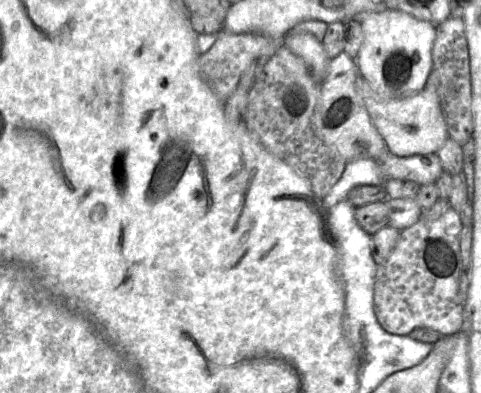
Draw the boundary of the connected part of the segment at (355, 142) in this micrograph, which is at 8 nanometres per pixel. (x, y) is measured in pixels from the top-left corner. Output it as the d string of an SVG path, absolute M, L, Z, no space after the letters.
M345 52L331 58L326 74L319 82L319 96L312 116L312 126L317 136L347 162L362 158L377 160L386 150L383 137L356 91L355 82L359 74L357 63Z

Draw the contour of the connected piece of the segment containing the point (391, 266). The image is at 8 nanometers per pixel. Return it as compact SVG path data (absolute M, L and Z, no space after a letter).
M450 207L435 221L419 219L415 224L400 231L398 241L387 260L377 267L374 280L374 312L386 332L408 336L416 328L431 328L442 336L452 336L462 331L465 302L461 301L458 294L462 227L459 212Z

